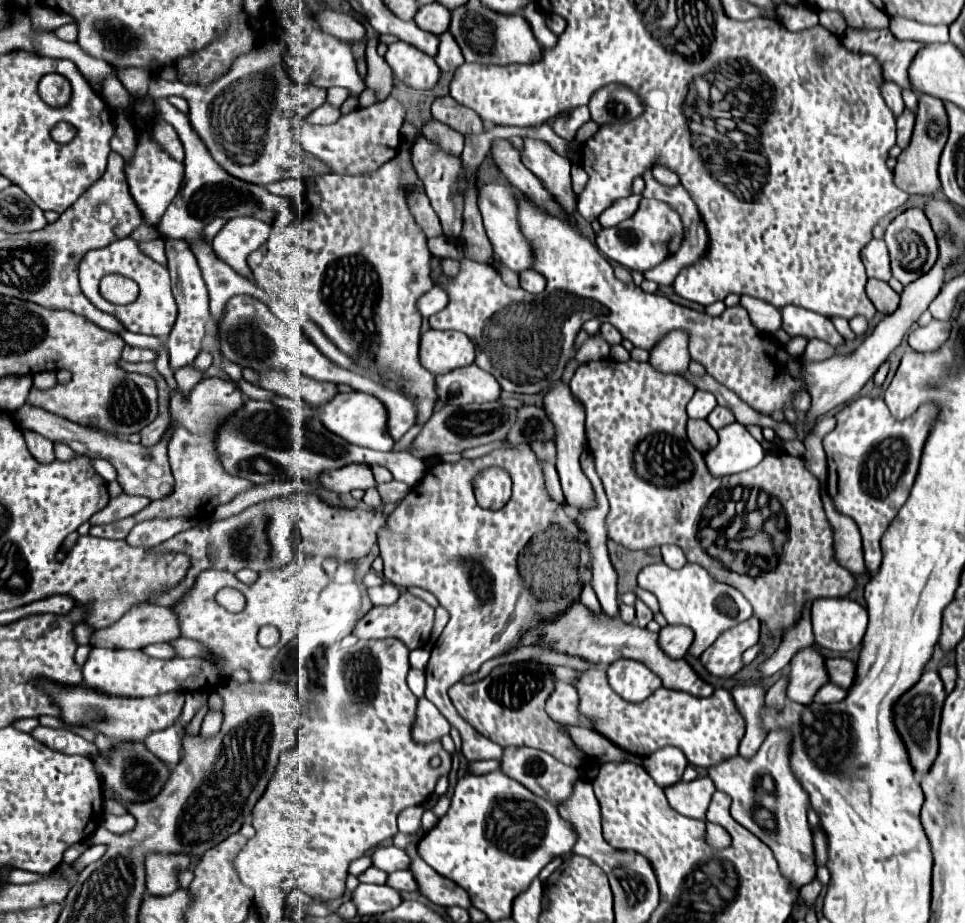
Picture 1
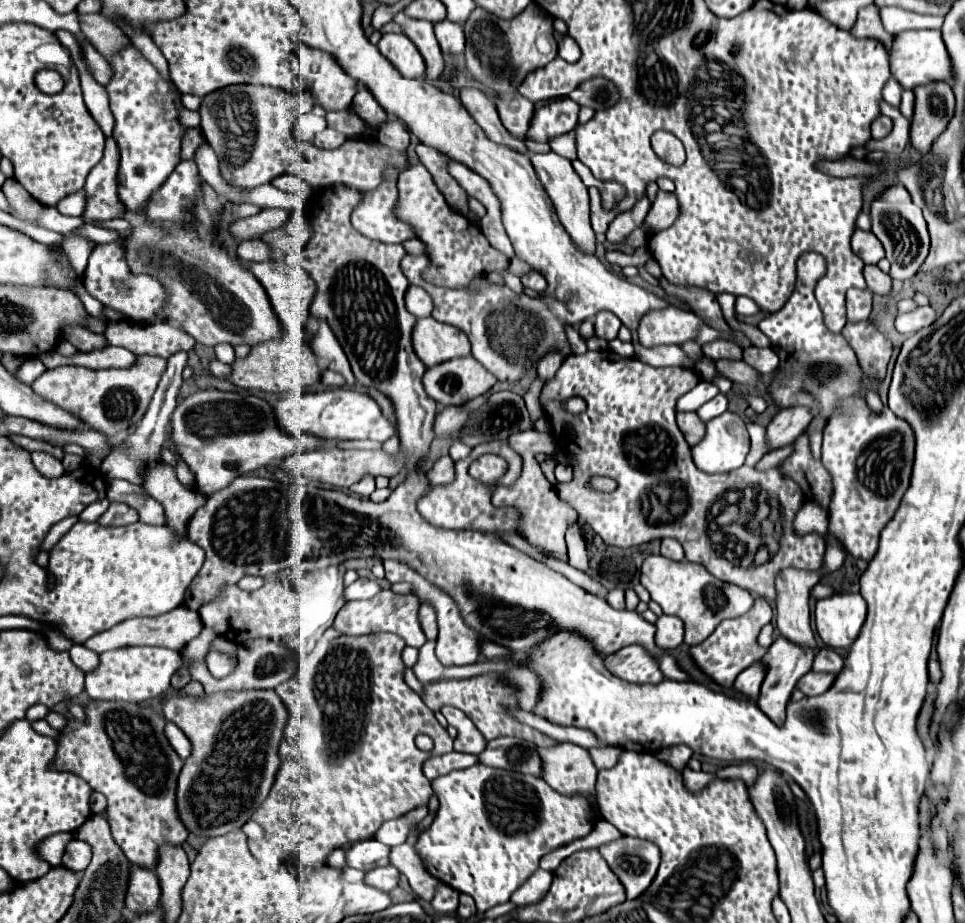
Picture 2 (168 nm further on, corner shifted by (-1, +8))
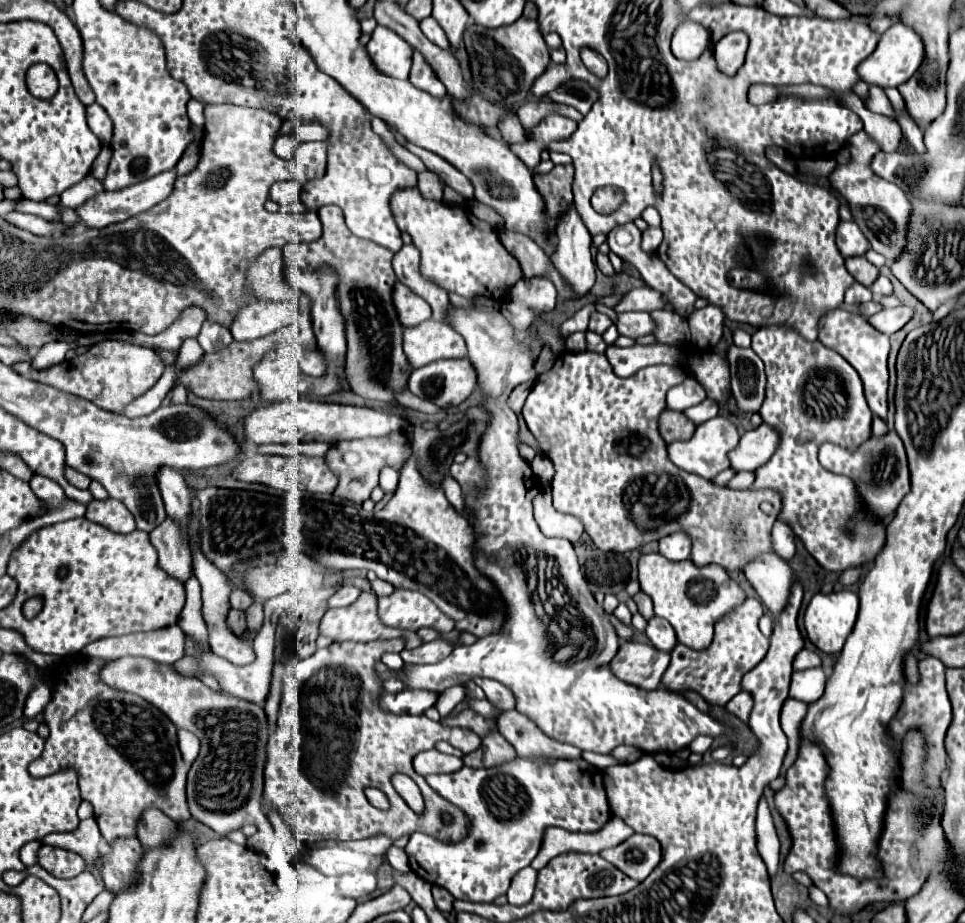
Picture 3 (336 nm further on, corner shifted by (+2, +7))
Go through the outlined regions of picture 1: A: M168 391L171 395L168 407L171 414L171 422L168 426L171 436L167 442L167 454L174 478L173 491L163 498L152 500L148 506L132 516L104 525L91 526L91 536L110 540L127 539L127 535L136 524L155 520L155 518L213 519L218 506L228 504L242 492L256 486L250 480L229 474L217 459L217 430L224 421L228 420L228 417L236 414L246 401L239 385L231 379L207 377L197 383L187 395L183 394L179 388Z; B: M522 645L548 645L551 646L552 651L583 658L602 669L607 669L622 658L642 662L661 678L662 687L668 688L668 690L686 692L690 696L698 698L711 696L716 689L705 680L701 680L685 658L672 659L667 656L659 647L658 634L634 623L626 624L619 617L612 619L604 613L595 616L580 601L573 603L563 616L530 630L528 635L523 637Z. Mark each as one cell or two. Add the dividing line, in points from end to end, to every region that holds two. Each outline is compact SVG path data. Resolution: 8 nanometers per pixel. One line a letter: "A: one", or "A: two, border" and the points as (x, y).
A: one
B: one

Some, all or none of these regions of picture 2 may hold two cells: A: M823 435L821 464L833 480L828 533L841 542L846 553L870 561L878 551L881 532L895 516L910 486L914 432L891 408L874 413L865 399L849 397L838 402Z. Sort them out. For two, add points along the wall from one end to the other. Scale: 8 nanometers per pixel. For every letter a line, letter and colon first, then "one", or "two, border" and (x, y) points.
A: one

